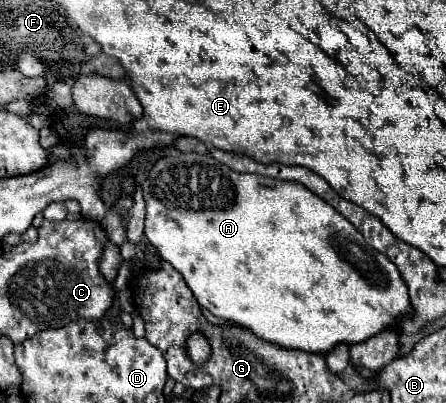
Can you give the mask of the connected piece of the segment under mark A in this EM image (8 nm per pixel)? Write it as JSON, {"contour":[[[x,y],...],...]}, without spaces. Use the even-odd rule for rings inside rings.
{"contour":[[[180,153],[180,155],[170,155],[162,157],[154,163],[150,169],[146,181],[142,183],[142,193],[146,201],[146,239],[158,249],[158,253],[174,265],[176,271],[182,273],[186,285],[192,289],[196,301],[208,309],[212,315],[226,319],[226,321],[236,321],[242,327],[248,327],[254,331],[264,341],[276,343],[286,349],[302,349],[310,353],[330,353],[336,345],[346,343],[362,343],[372,335],[378,335],[380,331],[392,329],[398,325],[402,317],[412,317],[412,305],[410,305],[410,295],[408,287],[400,275],[396,273],[394,263],[376,251],[374,247],[366,247],[364,255],[364,237],[362,233],[348,223],[334,207],[330,207],[324,199],[308,191],[304,185],[294,183],[294,181],[280,181],[280,179],[266,179],[262,175],[250,175],[250,173],[236,173],[230,171],[230,167],[222,167],[212,155],[200,155],[200,153]]]}

